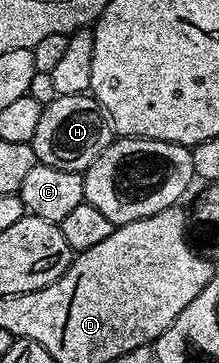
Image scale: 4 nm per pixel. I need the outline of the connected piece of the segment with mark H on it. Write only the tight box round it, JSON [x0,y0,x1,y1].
[30,93,114,172]

